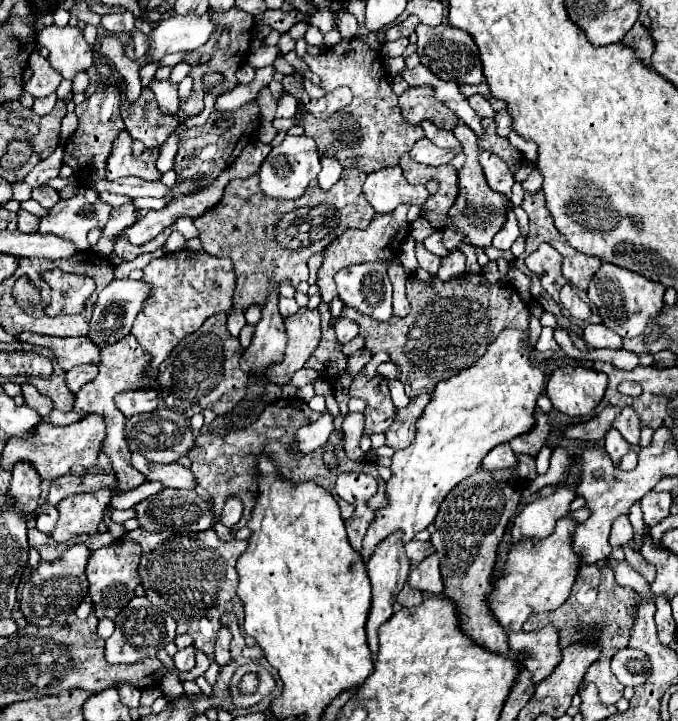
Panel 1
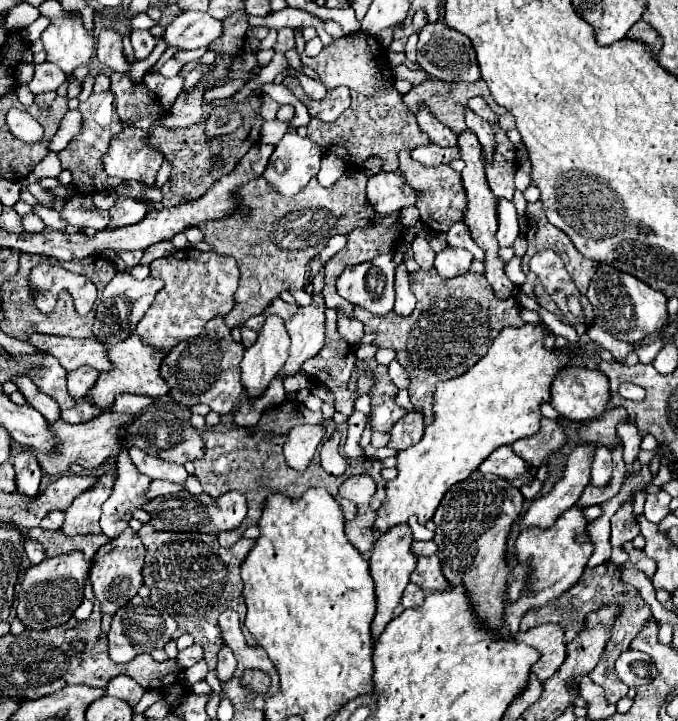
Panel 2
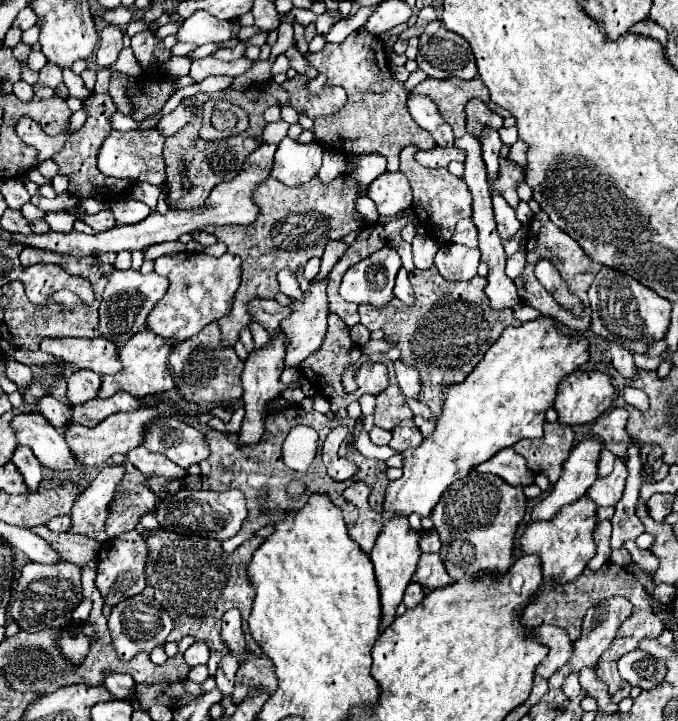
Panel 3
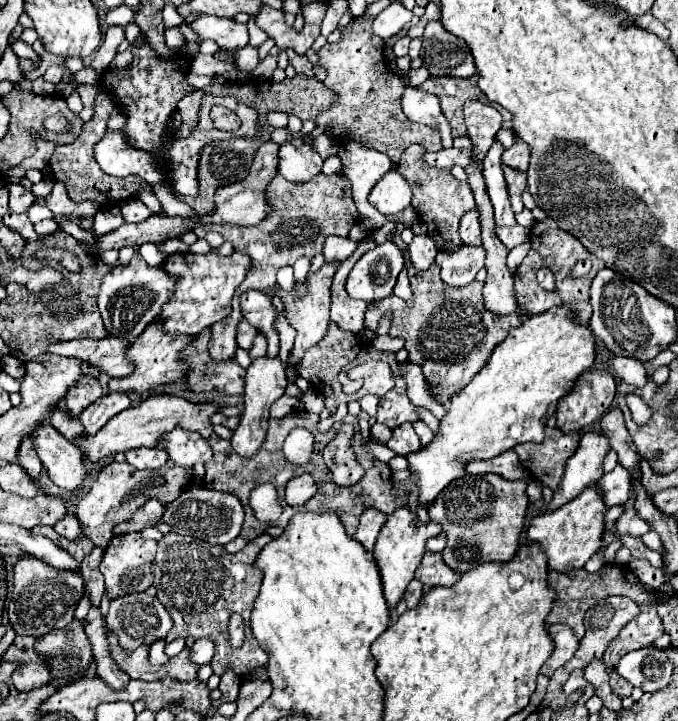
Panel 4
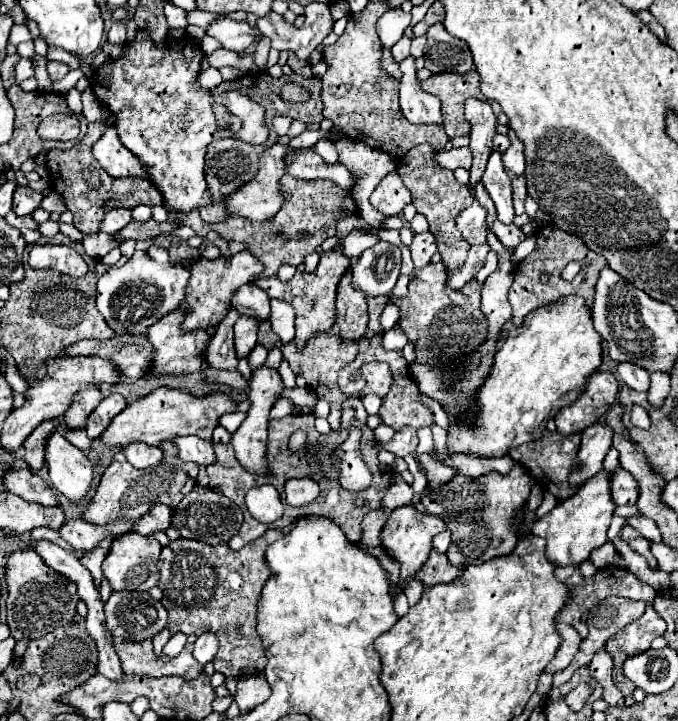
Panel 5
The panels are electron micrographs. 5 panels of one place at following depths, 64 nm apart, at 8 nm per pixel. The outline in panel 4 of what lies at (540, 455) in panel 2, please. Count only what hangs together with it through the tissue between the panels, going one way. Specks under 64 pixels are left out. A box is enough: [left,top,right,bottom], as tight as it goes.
[514,428,578,490]

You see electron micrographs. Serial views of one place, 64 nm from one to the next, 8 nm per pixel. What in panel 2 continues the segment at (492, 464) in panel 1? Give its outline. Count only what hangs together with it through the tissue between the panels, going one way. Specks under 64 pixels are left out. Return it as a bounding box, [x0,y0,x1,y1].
[478,446,534,488]

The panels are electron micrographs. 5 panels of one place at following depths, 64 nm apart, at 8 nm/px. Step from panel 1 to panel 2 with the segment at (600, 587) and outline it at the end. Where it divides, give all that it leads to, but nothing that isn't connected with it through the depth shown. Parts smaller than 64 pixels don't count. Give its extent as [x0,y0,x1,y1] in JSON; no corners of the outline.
[520,562,650,704]

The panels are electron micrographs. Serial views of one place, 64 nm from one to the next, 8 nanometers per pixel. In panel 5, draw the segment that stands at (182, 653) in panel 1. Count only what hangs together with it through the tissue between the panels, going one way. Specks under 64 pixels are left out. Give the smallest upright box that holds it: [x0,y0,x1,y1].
[194,632,218,664]

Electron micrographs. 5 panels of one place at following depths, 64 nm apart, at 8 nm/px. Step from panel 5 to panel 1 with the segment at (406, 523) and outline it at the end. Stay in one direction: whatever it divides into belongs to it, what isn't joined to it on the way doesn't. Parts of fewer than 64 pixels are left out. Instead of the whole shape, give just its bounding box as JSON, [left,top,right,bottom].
[366,534,410,658]

